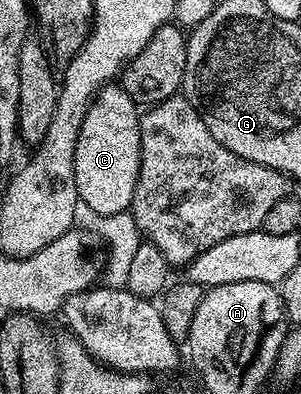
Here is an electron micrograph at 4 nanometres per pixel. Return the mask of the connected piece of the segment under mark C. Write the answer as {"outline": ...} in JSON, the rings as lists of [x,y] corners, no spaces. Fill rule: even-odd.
{"outline":[[[120,85],[98,90],[90,102],[76,141],[74,172],[78,198],[98,215],[120,214],[129,208],[140,169],[140,108]]]}

